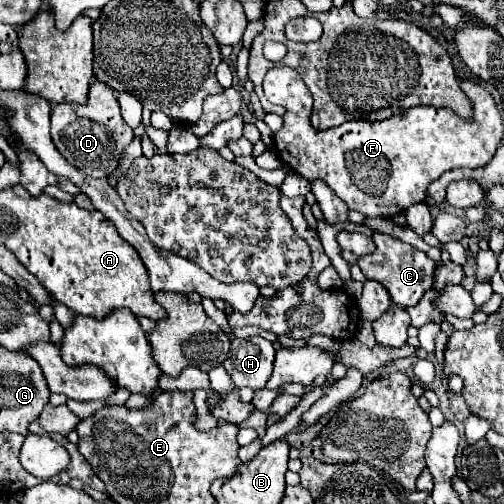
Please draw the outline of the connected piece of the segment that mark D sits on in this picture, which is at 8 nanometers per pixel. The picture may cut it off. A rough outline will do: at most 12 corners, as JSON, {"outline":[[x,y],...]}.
{"outline":[[95,80],[87,104],[55,104],[51,140],[105,178],[133,140],[117,92]]}

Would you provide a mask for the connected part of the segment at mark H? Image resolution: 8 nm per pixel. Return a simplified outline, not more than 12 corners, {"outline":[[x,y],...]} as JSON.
{"outline":[[253,336],[231,340],[223,368],[237,388],[265,388],[275,348]]}

